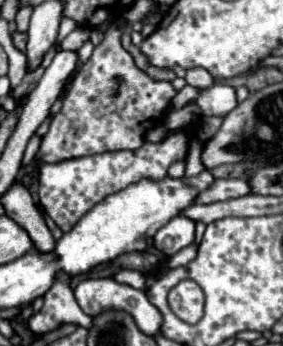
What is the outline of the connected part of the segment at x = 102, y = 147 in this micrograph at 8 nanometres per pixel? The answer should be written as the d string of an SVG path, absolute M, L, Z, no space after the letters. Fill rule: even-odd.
M130 22L124 26L110 26L104 32L104 40L94 48L94 54L76 72L60 114L52 118L50 130L42 138L42 162L56 164L108 150L136 150L144 144L144 132L164 118L168 100L176 94L176 90L170 82L154 82L136 68L132 56L120 44L120 36L128 28ZM120 76L122 84L118 82Z

